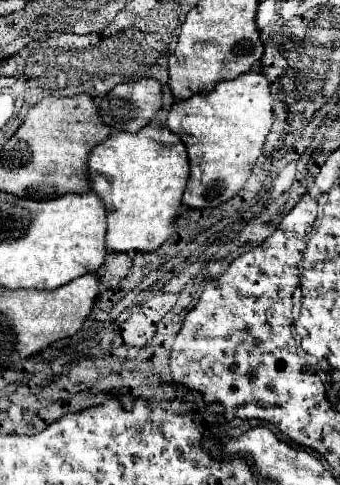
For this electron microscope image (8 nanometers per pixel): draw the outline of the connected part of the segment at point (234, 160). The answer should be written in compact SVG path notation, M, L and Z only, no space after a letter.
M257 70L247 72L235 80L221 82L209 94L193 94L187 100L175 102L167 114L167 128L183 140L191 166L189 182L183 194L183 204L187 208L213 208L231 200L251 176L251 170L257 158L261 156L261 148L265 136L271 130L271 124L273 124L273 104L269 94L269 82Z

